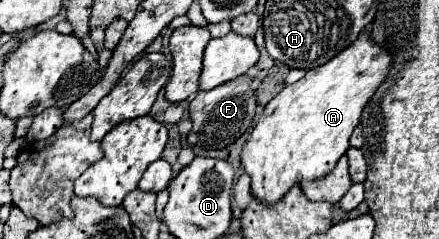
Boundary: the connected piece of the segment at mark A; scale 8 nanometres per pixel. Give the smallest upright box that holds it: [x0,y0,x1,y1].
[242,29,392,205]

